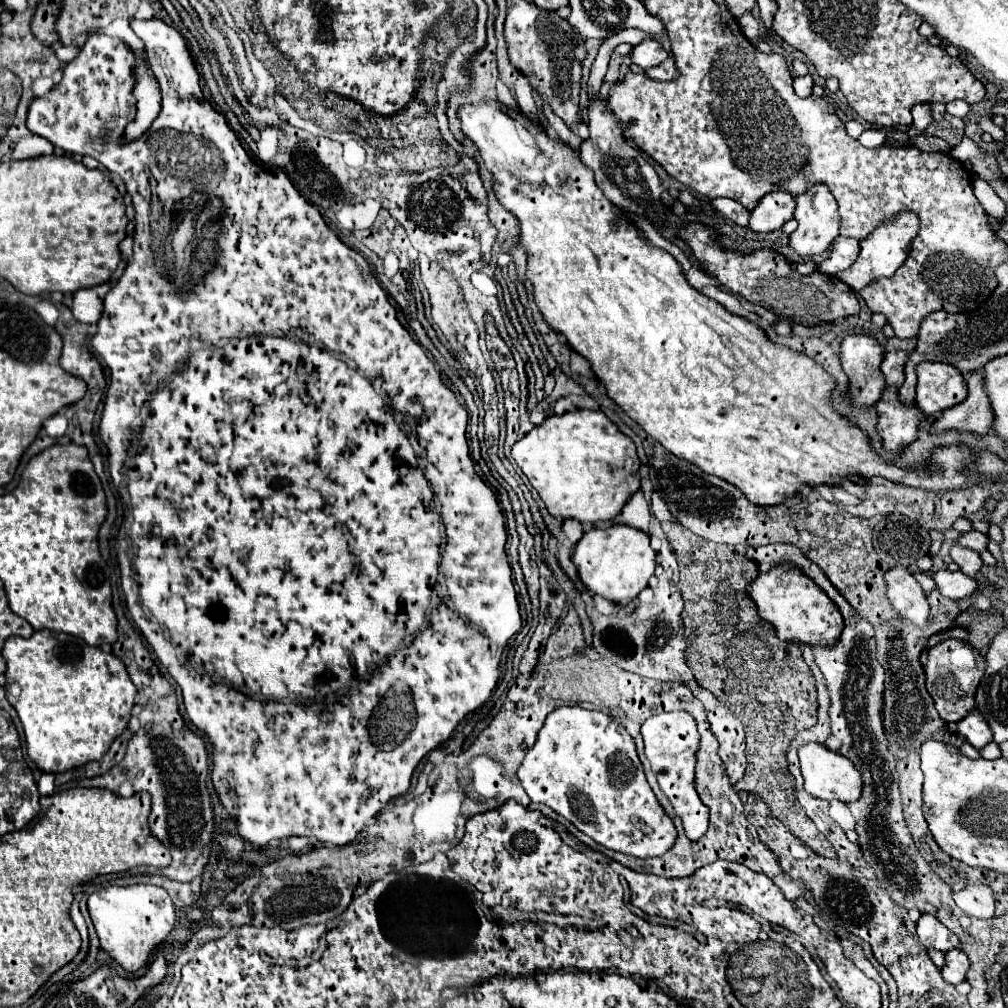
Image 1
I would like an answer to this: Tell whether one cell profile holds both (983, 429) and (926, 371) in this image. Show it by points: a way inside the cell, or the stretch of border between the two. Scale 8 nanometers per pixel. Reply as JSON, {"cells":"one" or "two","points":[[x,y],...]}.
{"cells":"two","points":[[938,418],[945,410],[953,408],[953,406],[958,406],[962,401],[965,401],[967,399],[968,386],[964,375]]}

